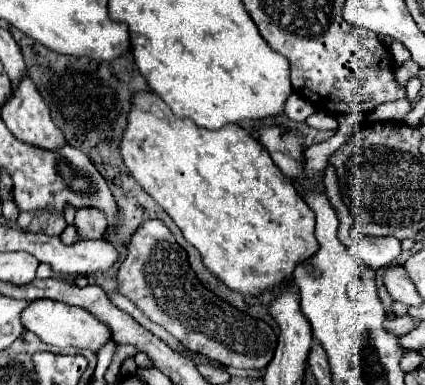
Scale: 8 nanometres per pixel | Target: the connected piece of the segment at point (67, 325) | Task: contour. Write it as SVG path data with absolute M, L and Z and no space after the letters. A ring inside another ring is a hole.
M39 299L29 303L29 307L21 313L21 321L27 327L27 331L35 333L43 343L55 347L77 347L97 353L103 345L107 345L113 339L111 329L103 321L93 317L89 311L51 299Z

